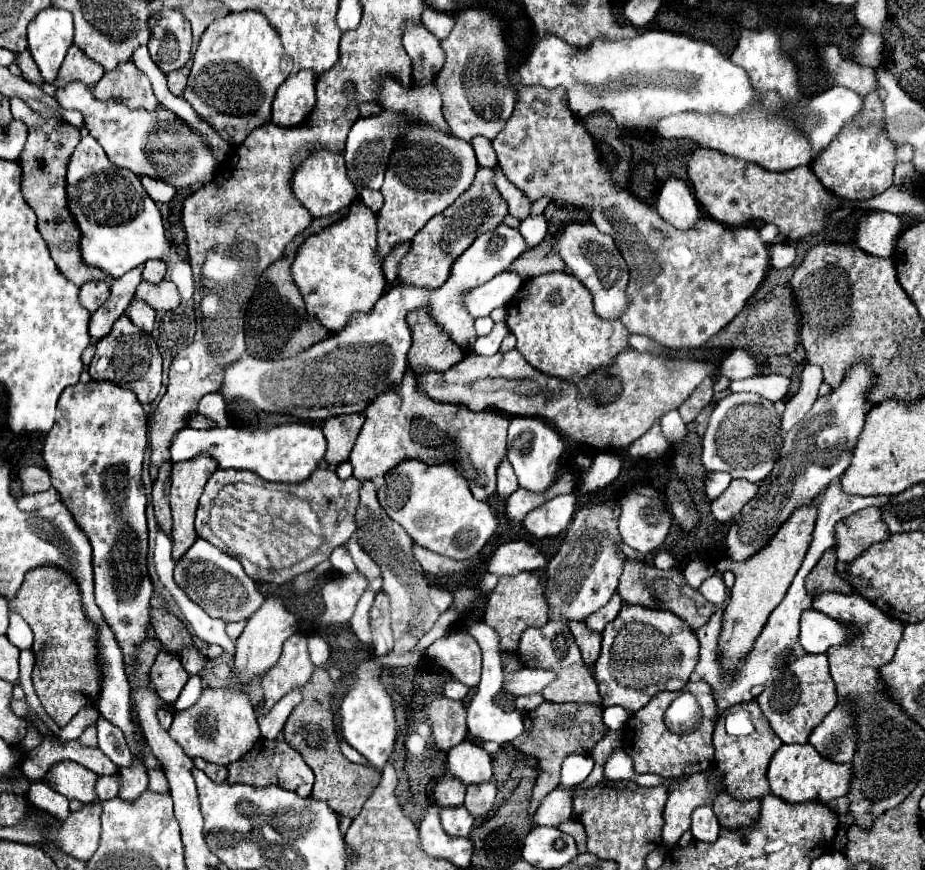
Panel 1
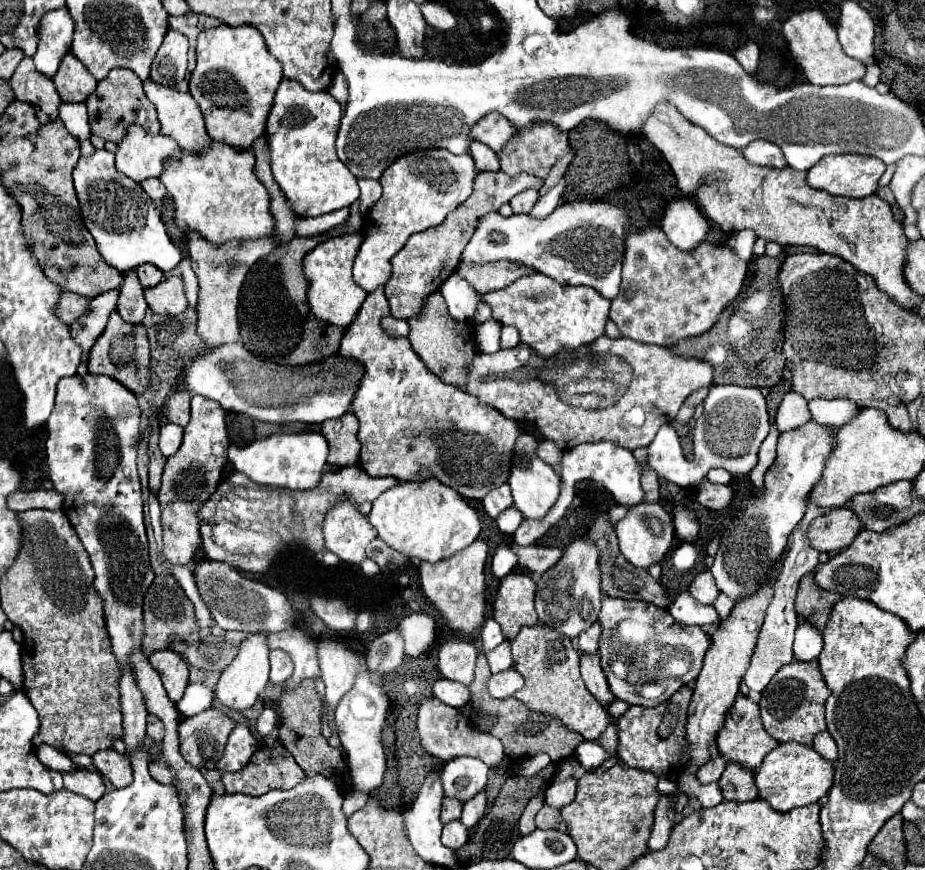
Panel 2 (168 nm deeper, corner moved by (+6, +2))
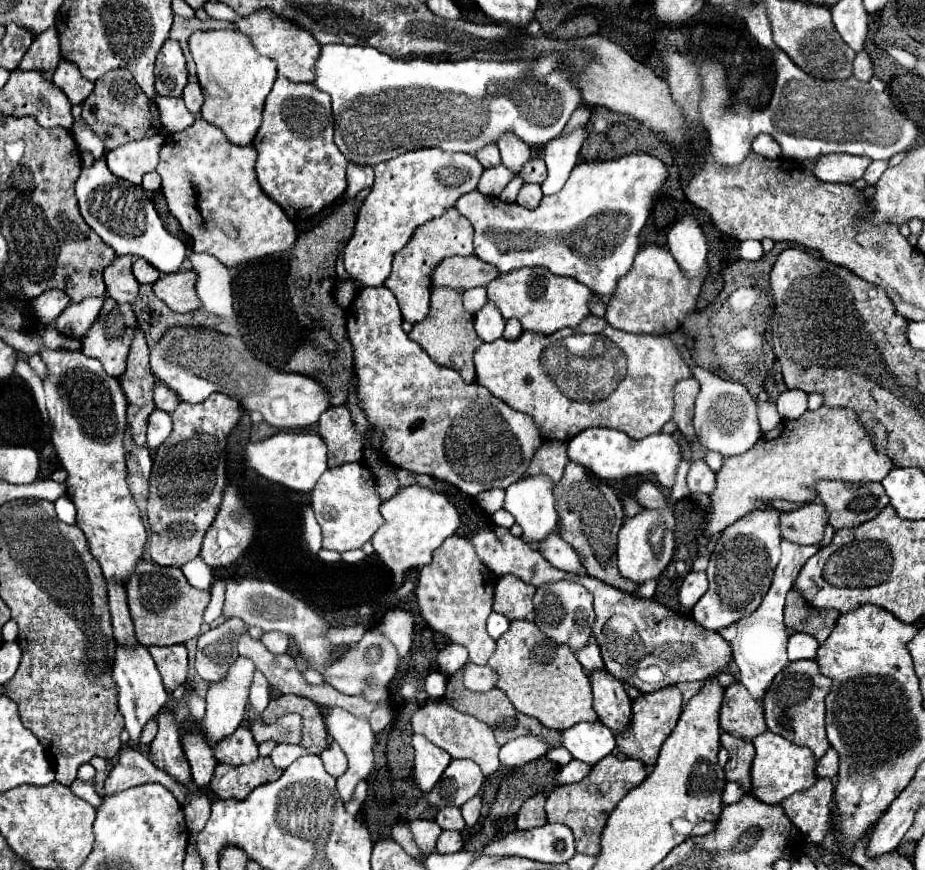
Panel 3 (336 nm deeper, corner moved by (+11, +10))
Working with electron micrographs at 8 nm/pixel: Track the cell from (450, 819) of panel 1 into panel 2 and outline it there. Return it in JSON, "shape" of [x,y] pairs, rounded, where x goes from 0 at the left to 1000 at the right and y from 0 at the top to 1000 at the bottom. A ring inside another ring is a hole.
{"shape":[[[489,944],[484,948],[480,948],[480,955],[478,955],[478,969],[486,976],[497,976],[502,974],[506,967],[506,953],[497,946],[497,944]]]}

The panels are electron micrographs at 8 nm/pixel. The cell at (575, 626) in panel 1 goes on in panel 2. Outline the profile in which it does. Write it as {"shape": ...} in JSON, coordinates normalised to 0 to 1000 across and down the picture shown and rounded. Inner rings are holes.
{"shape":[[[629,753],[627,769],[629,769],[629,780],[631,780],[634,790],[638,792],[638,797],[642,799],[642,803],[646,808],[651,808],[653,813],[657,813],[666,801],[659,794],[657,780],[649,767],[649,755],[646,753]]]}

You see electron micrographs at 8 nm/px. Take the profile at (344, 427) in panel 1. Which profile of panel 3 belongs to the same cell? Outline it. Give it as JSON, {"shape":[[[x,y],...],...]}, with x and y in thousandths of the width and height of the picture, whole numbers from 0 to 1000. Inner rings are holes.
{"shape":[[[373,466],[349,472],[345,479],[345,498],[356,516],[356,537],[392,530],[392,505],[382,491],[379,472]]]}

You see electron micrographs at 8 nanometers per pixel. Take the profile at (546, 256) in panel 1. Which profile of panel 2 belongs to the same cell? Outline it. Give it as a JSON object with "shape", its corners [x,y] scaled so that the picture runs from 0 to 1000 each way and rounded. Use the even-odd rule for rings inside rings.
{"shape":[[[497,302],[495,305],[495,316],[499,321],[504,321],[519,339],[525,339],[534,332],[543,332],[551,325],[556,325],[560,318],[573,316],[577,314],[575,309],[560,305],[560,302],[530,302],[530,305],[506,305],[506,302]]]}

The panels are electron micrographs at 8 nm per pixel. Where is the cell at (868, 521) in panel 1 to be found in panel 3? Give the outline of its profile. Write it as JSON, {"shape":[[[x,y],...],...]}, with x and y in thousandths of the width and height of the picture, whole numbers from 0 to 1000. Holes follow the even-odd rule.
{"shape":[[[872,578],[844,592],[844,615],[862,626],[885,626],[896,601],[892,580]]]}

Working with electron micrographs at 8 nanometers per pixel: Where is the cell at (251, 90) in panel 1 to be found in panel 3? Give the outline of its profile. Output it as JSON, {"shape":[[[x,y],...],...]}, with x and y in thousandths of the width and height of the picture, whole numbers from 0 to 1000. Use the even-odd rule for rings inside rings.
{"shape":[[[243,33],[243,36],[211,36],[204,43],[204,56],[209,70],[213,75],[213,91],[219,102],[219,121],[217,121],[217,137],[237,146],[248,162],[254,167],[269,167],[282,144],[282,130],[291,105],[299,91],[299,72],[295,68],[286,68],[278,61],[271,45],[265,43],[258,33]]]}

